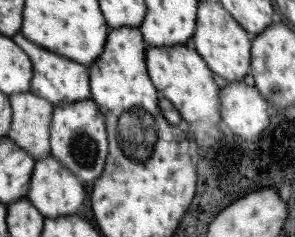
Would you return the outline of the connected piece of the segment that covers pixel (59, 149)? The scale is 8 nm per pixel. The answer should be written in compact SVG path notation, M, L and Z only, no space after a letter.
M89 98L72 103L61 103L52 107L49 125L49 154L68 168L79 180L95 180L101 174L107 140L105 140L105 117Z

